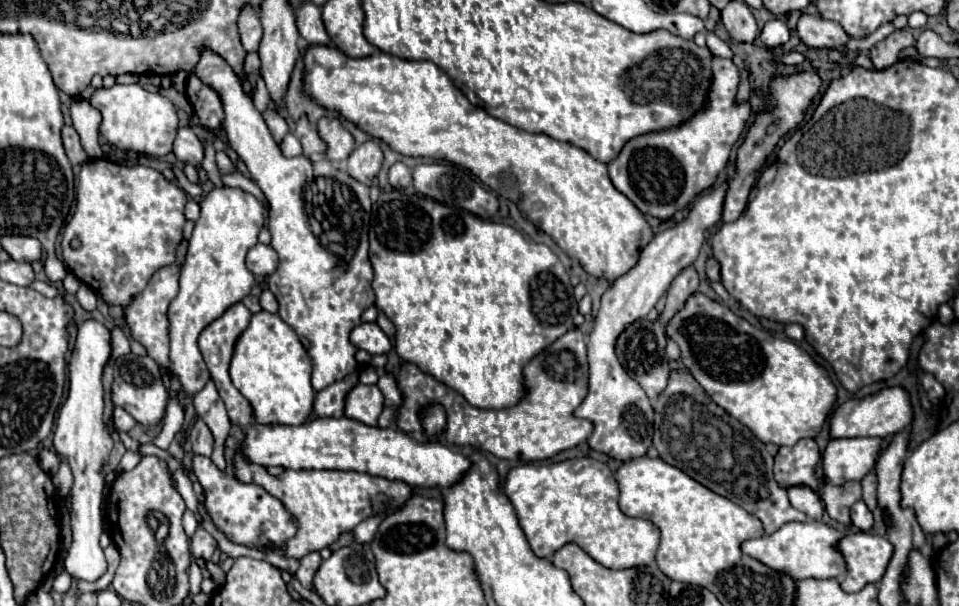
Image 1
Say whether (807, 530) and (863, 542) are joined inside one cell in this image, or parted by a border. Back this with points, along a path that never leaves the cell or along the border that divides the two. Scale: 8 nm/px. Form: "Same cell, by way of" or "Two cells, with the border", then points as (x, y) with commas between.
Two cells, with the border (839, 578), (842, 578), (846, 574), (847, 565), (846, 560), (842, 555), (842, 552), (838, 549), (838, 545), (844, 537), (847, 537), (848, 531)

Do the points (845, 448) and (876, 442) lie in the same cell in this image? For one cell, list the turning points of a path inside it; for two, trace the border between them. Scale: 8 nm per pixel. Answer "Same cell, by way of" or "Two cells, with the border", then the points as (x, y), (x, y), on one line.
Same cell, by way of (861, 442)

